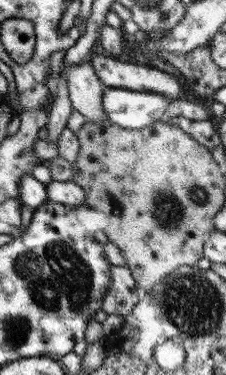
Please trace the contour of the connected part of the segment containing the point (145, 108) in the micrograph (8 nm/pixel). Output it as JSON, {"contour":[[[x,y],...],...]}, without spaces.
{"contour":[[[104,87],[102,93],[102,110],[108,122],[122,128],[141,129],[164,119],[170,103],[168,96],[156,92]]]}

